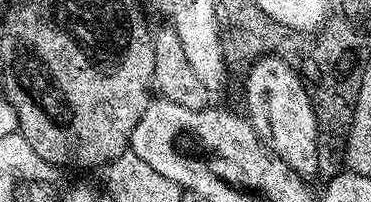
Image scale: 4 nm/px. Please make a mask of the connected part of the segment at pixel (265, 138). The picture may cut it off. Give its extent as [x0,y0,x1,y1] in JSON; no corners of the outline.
[243,56,319,178]

